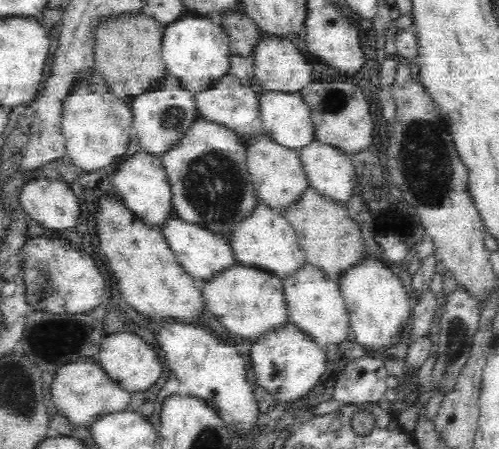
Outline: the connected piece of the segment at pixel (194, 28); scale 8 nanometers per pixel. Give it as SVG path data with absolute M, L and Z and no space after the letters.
M189 16L175 21L175 24L163 28L161 43L162 61L166 74L178 81L181 89L195 95L211 89L219 79L230 74L232 53L230 42L221 26L208 18Z

